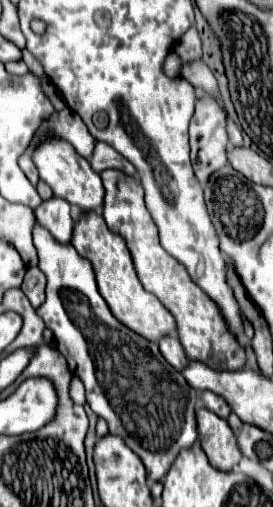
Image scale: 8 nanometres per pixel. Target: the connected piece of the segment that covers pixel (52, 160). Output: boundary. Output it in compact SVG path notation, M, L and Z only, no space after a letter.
M46 135L40 143L32 149L32 161L40 171L40 179L46 181L56 197L66 199L72 205L78 205L82 211L94 211L102 207L104 201L104 187L100 175L90 167L90 163L80 157L68 141L60 141L60 137Z

